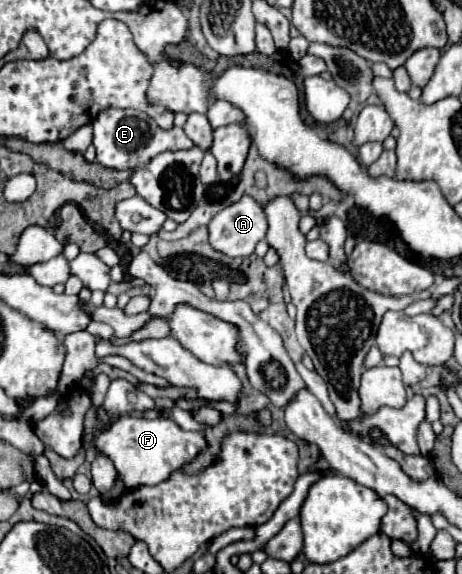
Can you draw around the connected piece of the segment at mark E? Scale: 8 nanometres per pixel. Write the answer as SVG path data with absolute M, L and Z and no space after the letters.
M105 108L91 122L93 126L93 144L97 148L97 162L107 168L117 170L135 170L145 168L149 160L161 152L177 152L195 146L181 128L161 130L157 122L139 110L121 110L121 108Z

